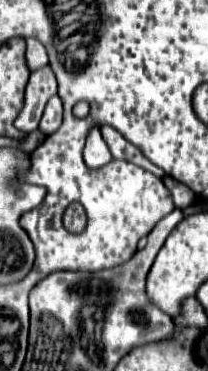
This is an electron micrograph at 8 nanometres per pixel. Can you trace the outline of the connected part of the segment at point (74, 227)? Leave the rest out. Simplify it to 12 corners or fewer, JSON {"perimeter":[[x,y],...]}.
{"perimeter":[[78,203],[64,213],[64,225],[72,233],[82,233],[86,213]]}

